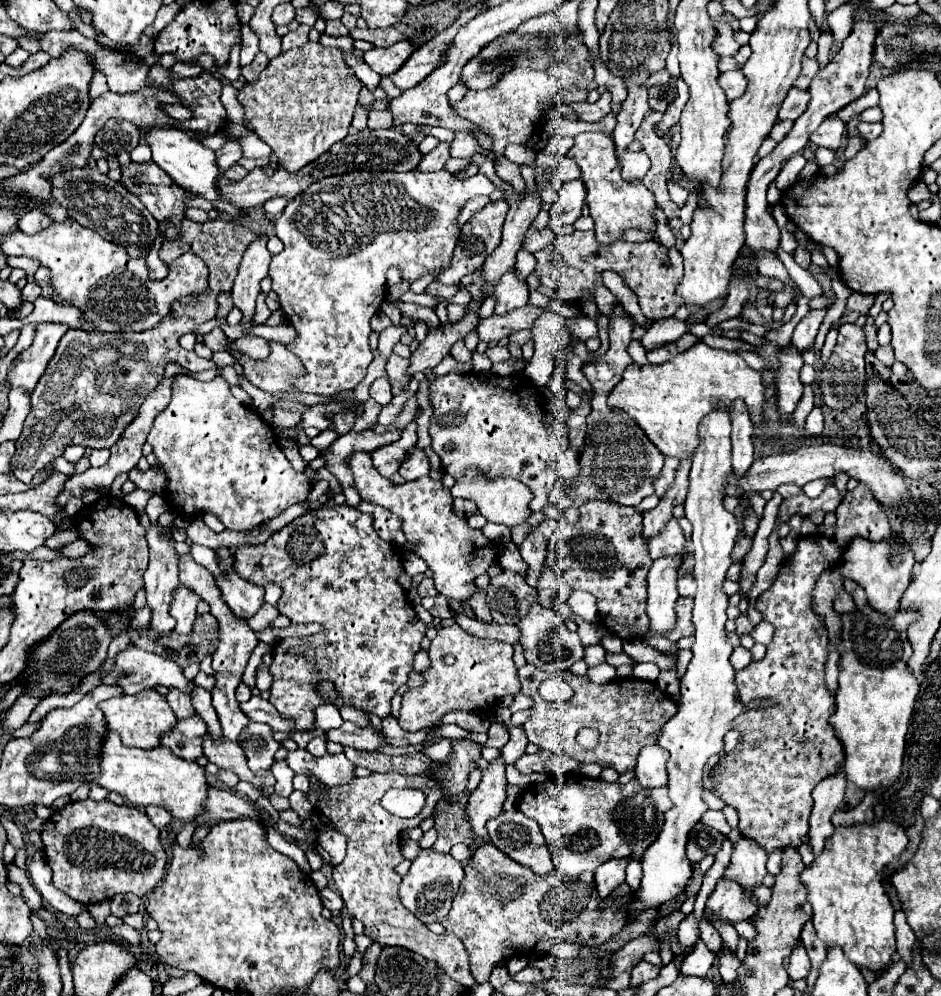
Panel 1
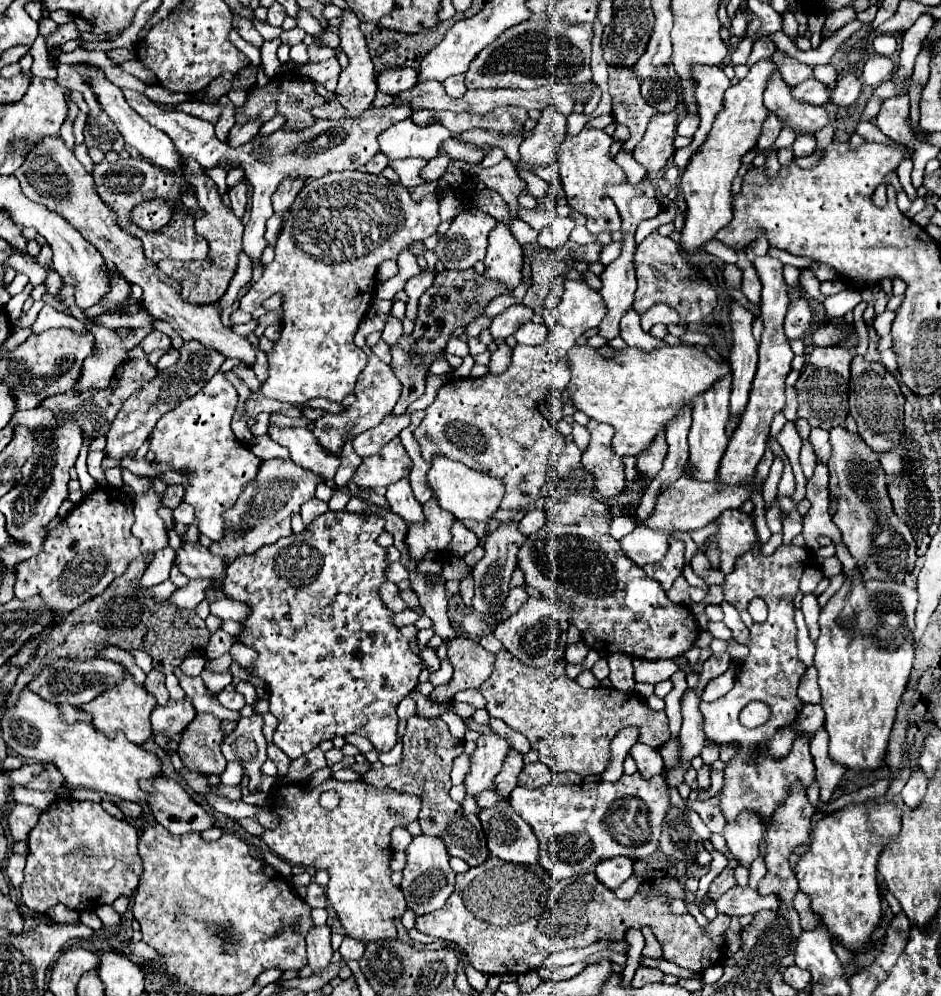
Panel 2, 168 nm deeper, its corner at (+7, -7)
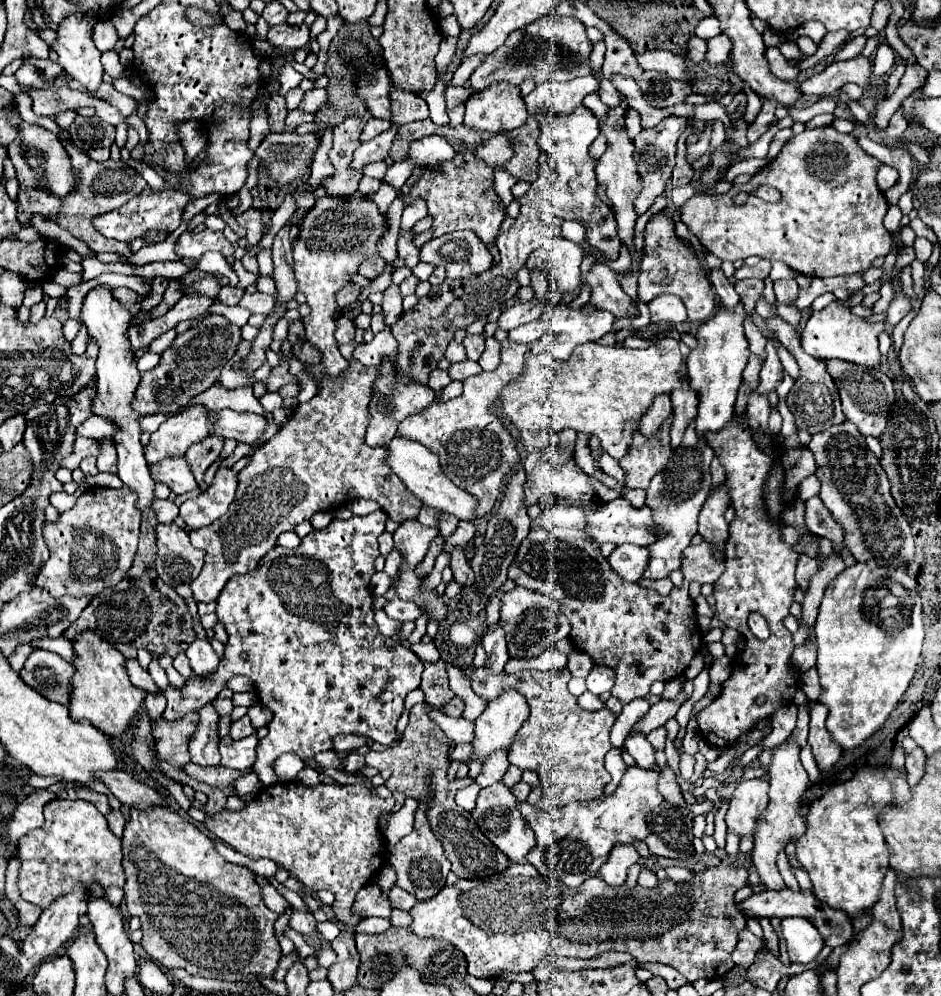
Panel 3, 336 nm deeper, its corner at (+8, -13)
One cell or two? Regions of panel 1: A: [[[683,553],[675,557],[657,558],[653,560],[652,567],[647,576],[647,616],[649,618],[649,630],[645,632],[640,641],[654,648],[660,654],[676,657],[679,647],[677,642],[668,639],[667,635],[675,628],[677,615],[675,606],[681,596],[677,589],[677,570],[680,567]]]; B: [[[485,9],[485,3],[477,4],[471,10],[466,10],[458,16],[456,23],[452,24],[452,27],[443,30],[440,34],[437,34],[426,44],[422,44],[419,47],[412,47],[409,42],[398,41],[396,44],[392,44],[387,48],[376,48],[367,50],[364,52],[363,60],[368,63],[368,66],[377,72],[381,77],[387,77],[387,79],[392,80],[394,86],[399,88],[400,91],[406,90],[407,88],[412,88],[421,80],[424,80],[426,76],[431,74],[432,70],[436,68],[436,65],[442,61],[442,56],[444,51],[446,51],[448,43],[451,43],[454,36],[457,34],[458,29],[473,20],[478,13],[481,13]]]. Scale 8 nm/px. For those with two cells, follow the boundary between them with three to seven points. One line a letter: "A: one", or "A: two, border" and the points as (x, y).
A: one
B: two, border (415, 47), (407, 58), (392, 73), (386, 76)

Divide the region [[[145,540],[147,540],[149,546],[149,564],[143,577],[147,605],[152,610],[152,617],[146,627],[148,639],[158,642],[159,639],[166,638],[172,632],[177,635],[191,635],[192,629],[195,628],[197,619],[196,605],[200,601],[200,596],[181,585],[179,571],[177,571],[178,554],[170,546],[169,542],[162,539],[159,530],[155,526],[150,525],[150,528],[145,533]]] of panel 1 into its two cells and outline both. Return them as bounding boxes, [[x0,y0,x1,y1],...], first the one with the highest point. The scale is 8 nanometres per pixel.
[[144,525,181,642],[171,585,200,635]]

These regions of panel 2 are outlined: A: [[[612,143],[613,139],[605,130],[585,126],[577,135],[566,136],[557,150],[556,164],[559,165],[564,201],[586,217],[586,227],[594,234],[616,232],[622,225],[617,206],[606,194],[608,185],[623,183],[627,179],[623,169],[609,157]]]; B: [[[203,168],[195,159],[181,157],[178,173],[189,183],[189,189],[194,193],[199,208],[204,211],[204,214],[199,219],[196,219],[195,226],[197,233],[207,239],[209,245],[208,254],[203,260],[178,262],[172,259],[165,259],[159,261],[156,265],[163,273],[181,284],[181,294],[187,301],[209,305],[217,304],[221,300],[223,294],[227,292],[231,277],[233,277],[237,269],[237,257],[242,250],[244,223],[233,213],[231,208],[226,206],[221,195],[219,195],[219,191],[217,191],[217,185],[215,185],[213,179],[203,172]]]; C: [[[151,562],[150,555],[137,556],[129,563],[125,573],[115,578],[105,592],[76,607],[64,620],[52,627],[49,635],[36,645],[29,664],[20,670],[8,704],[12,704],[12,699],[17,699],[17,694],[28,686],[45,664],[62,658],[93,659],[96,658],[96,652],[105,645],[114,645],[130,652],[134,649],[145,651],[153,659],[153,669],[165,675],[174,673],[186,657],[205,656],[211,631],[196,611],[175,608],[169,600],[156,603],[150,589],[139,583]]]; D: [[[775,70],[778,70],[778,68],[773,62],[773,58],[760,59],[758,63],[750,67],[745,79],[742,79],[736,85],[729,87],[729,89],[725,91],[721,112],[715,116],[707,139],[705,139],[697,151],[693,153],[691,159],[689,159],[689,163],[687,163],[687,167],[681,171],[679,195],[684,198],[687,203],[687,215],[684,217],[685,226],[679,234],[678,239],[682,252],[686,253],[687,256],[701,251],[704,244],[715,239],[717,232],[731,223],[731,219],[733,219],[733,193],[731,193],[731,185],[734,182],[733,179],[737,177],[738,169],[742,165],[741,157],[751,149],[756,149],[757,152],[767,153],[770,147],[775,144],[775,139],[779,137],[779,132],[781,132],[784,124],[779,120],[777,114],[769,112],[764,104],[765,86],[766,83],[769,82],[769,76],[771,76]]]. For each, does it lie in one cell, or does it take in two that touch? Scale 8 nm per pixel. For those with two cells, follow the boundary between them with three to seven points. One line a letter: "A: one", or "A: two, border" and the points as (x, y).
A: one
B: one
C: one
D: two, border (770, 112), (760, 127), (755, 148)

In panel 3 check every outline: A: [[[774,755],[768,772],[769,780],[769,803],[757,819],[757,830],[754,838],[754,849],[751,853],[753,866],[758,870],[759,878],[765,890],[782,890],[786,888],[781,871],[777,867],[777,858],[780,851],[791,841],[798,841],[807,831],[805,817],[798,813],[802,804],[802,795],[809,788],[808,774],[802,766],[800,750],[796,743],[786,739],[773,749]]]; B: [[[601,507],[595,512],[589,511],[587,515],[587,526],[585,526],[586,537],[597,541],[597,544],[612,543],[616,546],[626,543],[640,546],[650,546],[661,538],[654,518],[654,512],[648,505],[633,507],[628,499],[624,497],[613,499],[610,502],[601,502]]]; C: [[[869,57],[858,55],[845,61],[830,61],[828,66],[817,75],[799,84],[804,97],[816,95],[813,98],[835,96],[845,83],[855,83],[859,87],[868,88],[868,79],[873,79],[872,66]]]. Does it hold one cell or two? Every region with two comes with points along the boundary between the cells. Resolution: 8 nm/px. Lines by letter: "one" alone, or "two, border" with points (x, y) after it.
A: one
B: one
C: one

